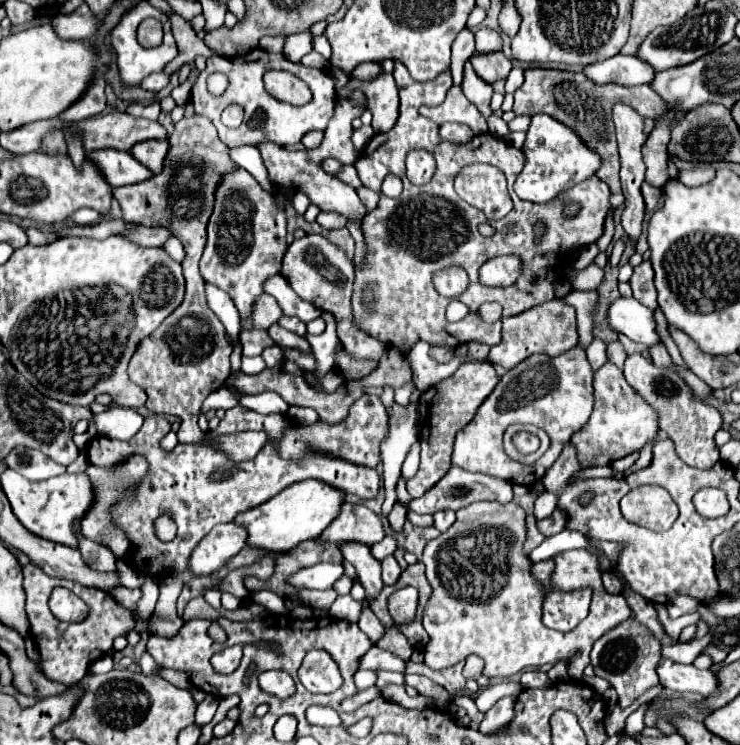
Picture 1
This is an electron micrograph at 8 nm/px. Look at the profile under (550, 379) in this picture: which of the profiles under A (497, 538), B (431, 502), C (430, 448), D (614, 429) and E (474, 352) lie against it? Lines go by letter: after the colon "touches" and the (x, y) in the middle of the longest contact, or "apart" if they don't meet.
A: apart
B: touches (483, 473)
C: touches (469, 421)
D: touches (592, 407)
E: apart

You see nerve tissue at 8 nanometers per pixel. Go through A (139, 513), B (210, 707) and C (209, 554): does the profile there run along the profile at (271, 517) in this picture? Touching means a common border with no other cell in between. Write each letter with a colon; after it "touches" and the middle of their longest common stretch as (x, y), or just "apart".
A: touches (286, 487)
B: apart
C: touches (244, 528)

